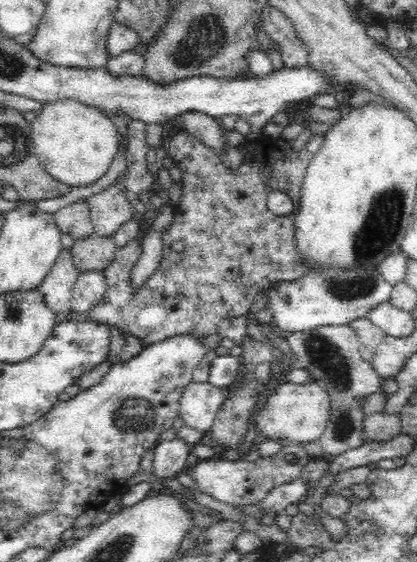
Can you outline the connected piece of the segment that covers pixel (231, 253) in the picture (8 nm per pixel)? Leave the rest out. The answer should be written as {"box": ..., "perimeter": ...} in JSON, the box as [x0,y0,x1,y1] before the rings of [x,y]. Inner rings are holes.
{"box":[84,131,324,347],"perimeter":[[[181,131],[175,137],[172,137],[172,139],[170,139],[170,143],[167,143],[168,153],[170,153],[172,161],[179,165],[179,168],[183,173],[180,182],[182,196],[180,196],[179,201],[174,206],[173,221],[170,228],[165,228],[160,231],[163,244],[163,253],[158,268],[153,271],[152,275],[150,275],[144,283],[142,283],[142,285],[132,285],[132,269],[134,269],[134,265],[136,265],[136,263],[138,263],[138,259],[140,259],[142,238],[139,237],[138,239],[132,239],[132,241],[130,241],[127,245],[124,245],[124,247],[118,248],[112,264],[107,269],[103,270],[107,282],[106,293],[104,294],[102,301],[99,301],[96,305],[94,305],[94,307],[92,307],[92,309],[88,309],[88,311],[84,313],[84,317],[86,317],[86,319],[99,321],[100,323],[107,323],[110,327],[116,327],[124,335],[135,336],[141,341],[141,345],[143,347],[147,347],[152,343],[163,341],[164,339],[175,337],[176,335],[194,334],[194,336],[198,338],[203,336],[207,337],[213,335],[217,331],[219,323],[222,319],[226,319],[226,317],[240,317],[241,315],[245,315],[249,311],[249,307],[252,305],[252,302],[258,298],[259,293],[268,287],[268,285],[272,285],[272,283],[280,281],[295,281],[305,277],[311,269],[303,266],[303,261],[301,261],[301,257],[299,257],[299,251],[296,250],[295,247],[295,236],[293,235],[294,217],[298,214],[302,181],[306,173],[306,167],[310,165],[311,159],[321,148],[323,141],[324,135],[314,132],[304,144],[304,147],[297,151],[292,147],[292,140],[286,140],[281,136],[268,136],[263,132],[258,139],[254,139],[254,141],[251,142],[246,140],[237,145],[242,151],[242,160],[238,168],[232,169],[222,162],[220,153],[217,153],[213,147],[208,147],[205,143],[202,143],[190,132]],[[274,191],[281,191],[290,197],[294,203],[294,210],[292,213],[286,214],[285,216],[279,216],[272,213],[270,209],[268,209],[267,197],[269,193]]]}

